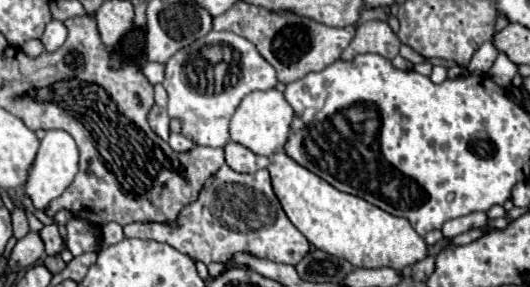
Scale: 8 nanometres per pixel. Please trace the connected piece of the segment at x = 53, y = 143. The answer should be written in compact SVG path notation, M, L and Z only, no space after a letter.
M51 129L41 139L41 147L39 147L37 159L35 159L33 167L31 167L29 179L25 183L25 193L33 199L35 207L43 211L49 205L51 199L59 197L71 185L71 181L75 179L77 171L79 171L79 149L77 149L75 139L63 129Z

